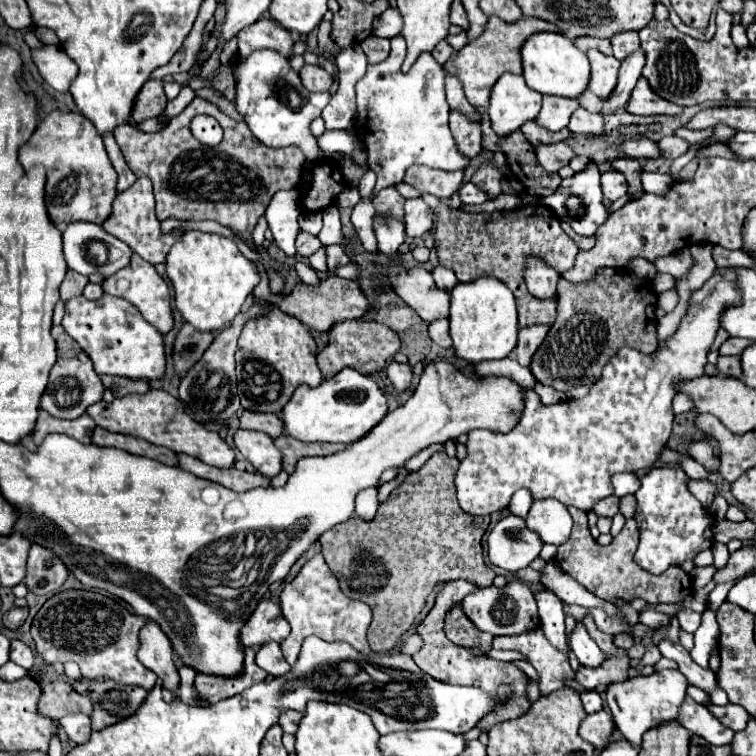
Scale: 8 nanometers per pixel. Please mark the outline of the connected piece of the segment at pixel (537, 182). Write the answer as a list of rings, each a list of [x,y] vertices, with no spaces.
[[[488,114],[482,116],[482,146],[490,152],[502,152],[510,164],[512,174],[524,184],[526,192],[532,196],[548,196],[556,192],[562,178],[548,174],[536,160],[534,146],[524,138],[520,130],[512,138],[496,138],[488,122]]]

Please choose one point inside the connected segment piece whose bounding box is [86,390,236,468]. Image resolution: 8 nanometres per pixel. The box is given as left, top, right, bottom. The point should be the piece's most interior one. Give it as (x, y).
(154, 417)

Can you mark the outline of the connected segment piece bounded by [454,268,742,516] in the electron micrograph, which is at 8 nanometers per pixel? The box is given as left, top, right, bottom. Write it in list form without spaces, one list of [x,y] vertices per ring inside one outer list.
[[[718,268],[718,272],[722,280],[714,286],[712,294],[704,302],[688,308],[680,326],[660,350],[642,354],[624,346],[604,366],[602,378],[592,386],[588,396],[544,406],[534,390],[524,390],[524,414],[512,432],[490,434],[490,430],[472,430],[466,442],[468,456],[460,462],[454,478],[460,508],[472,516],[492,514],[504,510],[516,490],[526,488],[534,500],[556,498],[566,506],[576,506],[582,512],[592,512],[598,500],[614,494],[610,478],[616,472],[638,472],[642,468],[650,468],[658,460],[672,430],[672,398],[676,396],[676,384],[704,374],[704,366],[708,364],[708,350],[720,328],[720,316],[728,306],[742,304],[742,294],[738,290],[734,270]]]

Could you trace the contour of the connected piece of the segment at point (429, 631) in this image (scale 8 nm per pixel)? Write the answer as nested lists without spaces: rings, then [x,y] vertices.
[[[454,580],[454,582],[444,584],[444,588],[436,596],[436,604],[428,612],[428,616],[420,622],[420,626],[416,628],[416,632],[422,638],[424,646],[420,648],[420,652],[416,652],[412,656],[412,660],[418,664],[420,670],[424,670],[434,680],[444,682],[444,684],[466,684],[466,686],[476,686],[476,688],[482,688],[482,690],[496,690],[496,686],[500,686],[500,682],[512,682],[512,688],[516,690],[516,698],[508,706],[504,706],[504,710],[496,710],[496,712],[488,714],[488,718],[480,720],[478,728],[488,732],[490,728],[494,728],[496,724],[500,724],[504,720],[514,720],[514,718],[522,716],[532,706],[532,702],[528,700],[528,690],[526,690],[526,684],[528,684],[530,678],[518,666],[514,666],[512,662],[498,662],[498,660],[492,660],[488,656],[476,656],[470,650],[466,650],[462,646],[456,646],[446,638],[446,634],[444,634],[446,614],[456,604],[460,604],[462,598],[472,590],[476,590],[476,586],[472,586],[470,582],[464,582],[464,580]]]

